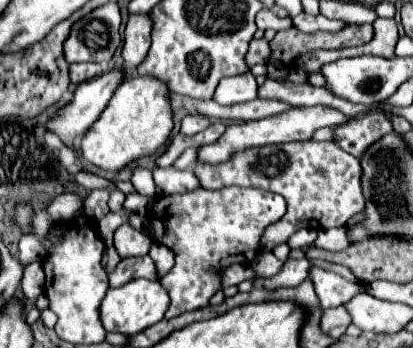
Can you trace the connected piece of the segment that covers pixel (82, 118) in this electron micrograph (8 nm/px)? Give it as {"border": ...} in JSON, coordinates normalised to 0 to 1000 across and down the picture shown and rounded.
{"border":[[[276,195],[271,207],[257,207],[257,213],[247,213],[247,218],[228,224],[228,230],[199,236],[199,241],[184,253],[179,282],[174,282],[160,305],[150,305],[150,310],[145,310],[145,316],[140,316],[140,322],[136,322],[116,351],[111,351],[116,379],[136,385],[136,391],[155,408],[155,420],[184,431],[184,397],[203,391],[203,379],[213,379],[213,368],[237,345],[237,333],[242,333],[247,316],[257,310],[266,276],[276,270],[276,259],[286,253],[286,241],[295,236],[291,218],[295,218],[291,201]]]}

